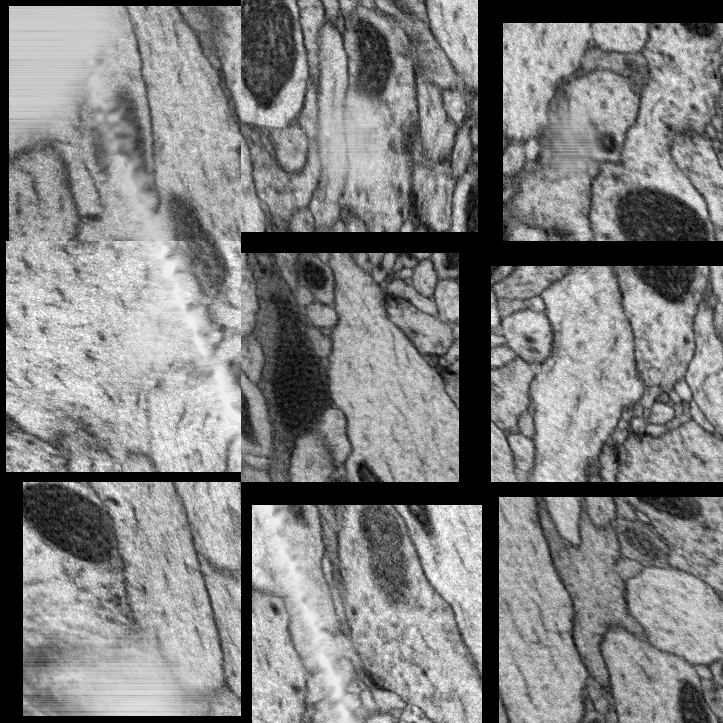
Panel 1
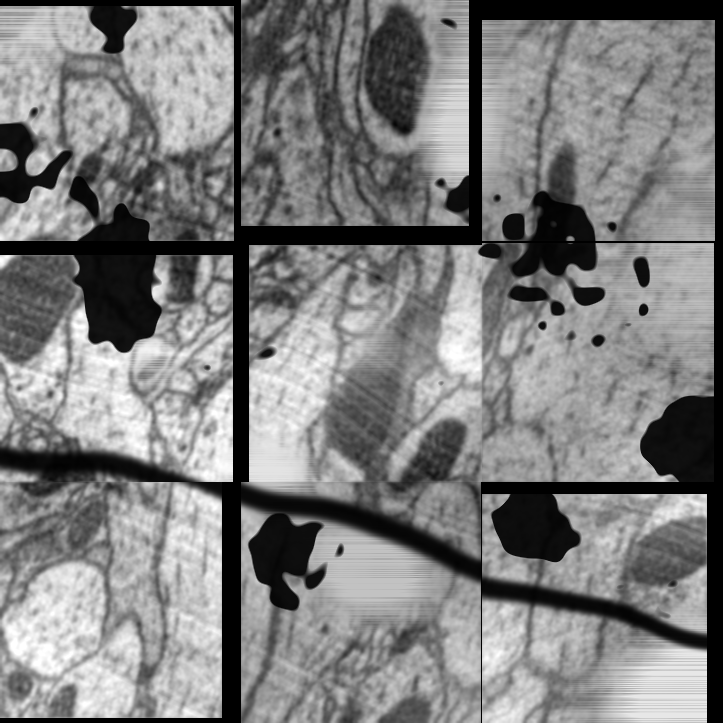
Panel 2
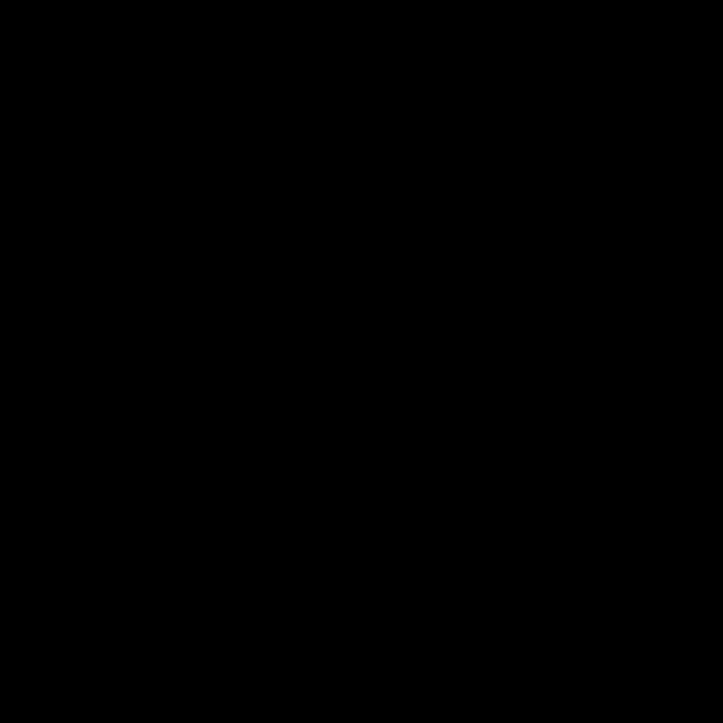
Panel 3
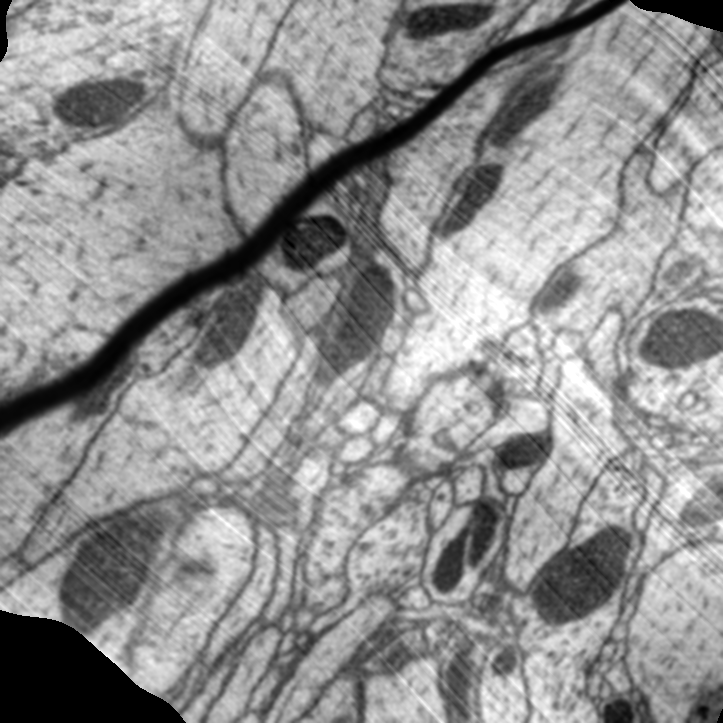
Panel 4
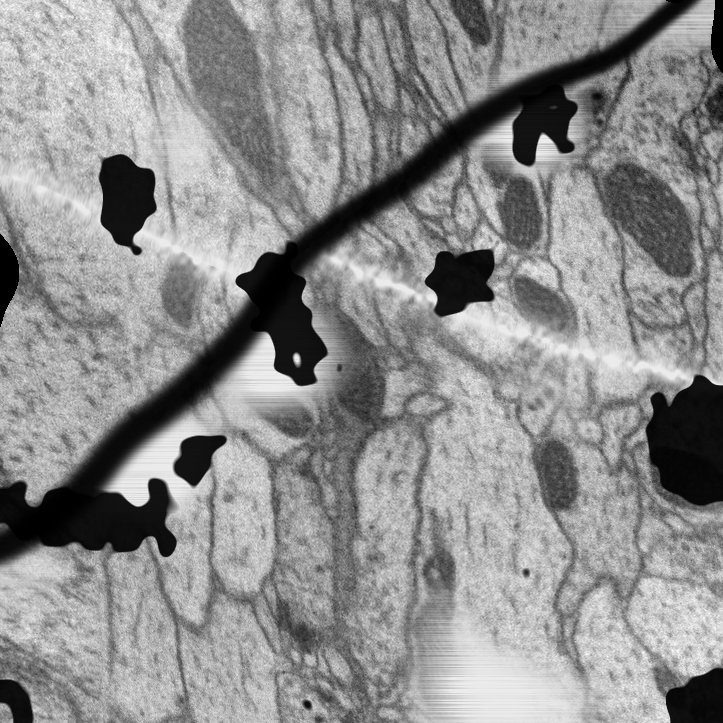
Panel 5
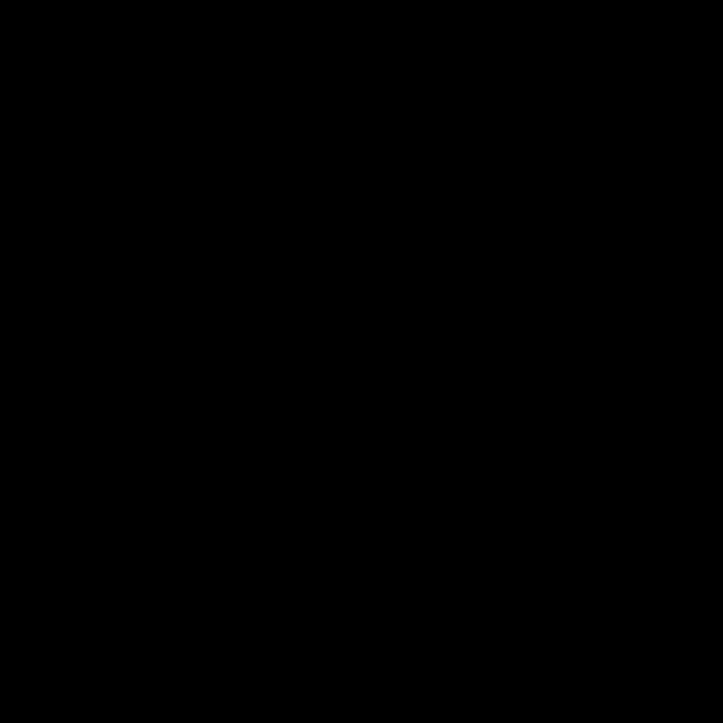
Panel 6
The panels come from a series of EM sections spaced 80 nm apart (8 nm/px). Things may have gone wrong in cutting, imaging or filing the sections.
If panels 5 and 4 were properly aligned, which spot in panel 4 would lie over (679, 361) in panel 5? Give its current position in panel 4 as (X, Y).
(650, 459)

